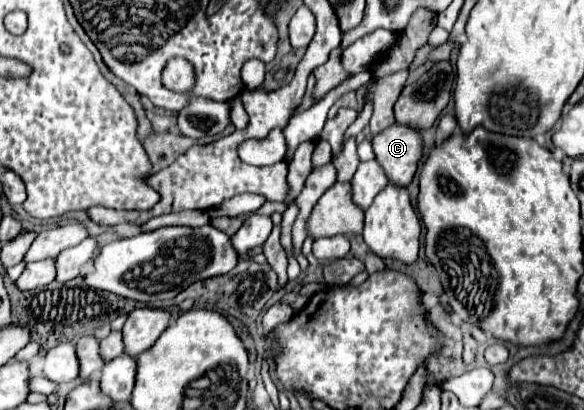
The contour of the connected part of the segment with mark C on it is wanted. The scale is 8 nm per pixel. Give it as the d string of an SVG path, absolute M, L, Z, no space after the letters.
M395 123L373 137L373 149L389 181L407 187L423 157L421 133Z

